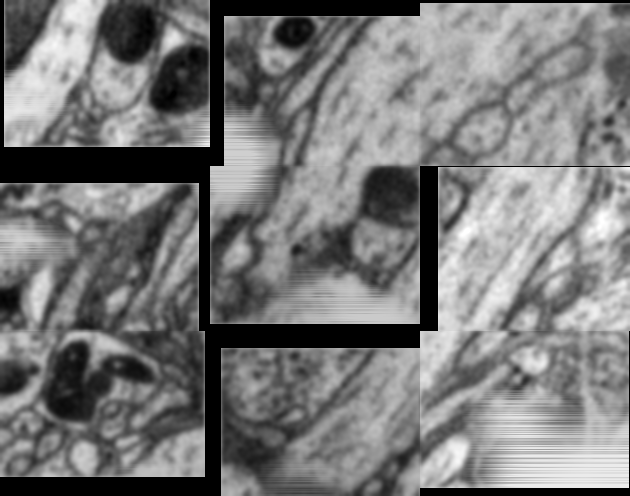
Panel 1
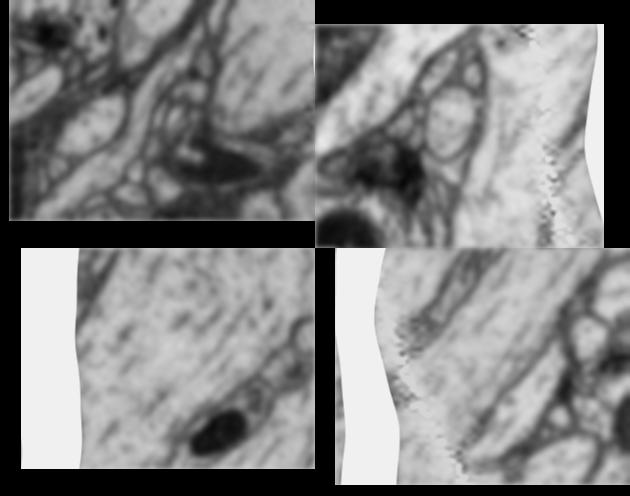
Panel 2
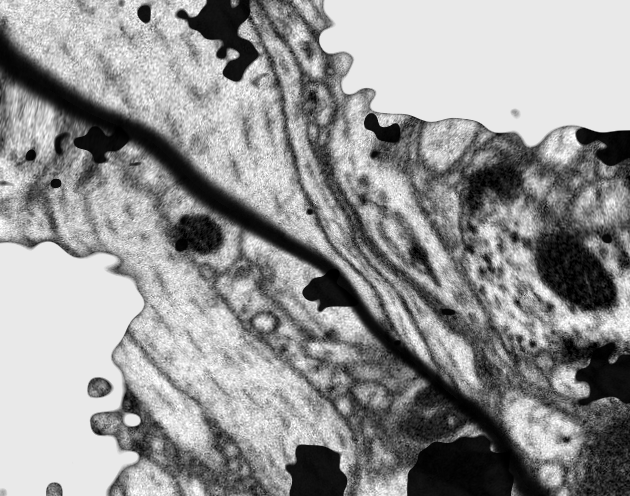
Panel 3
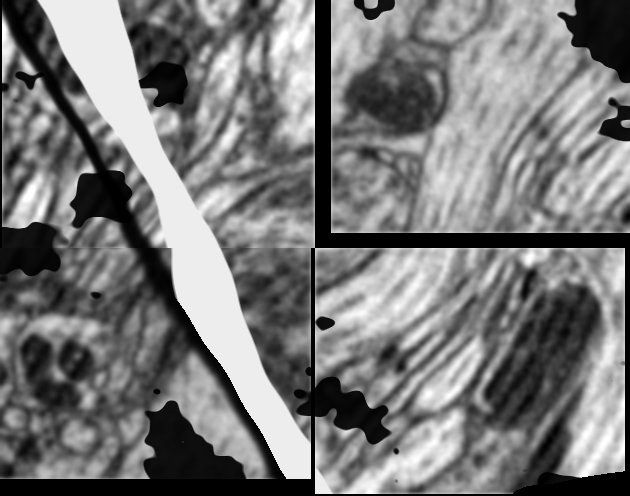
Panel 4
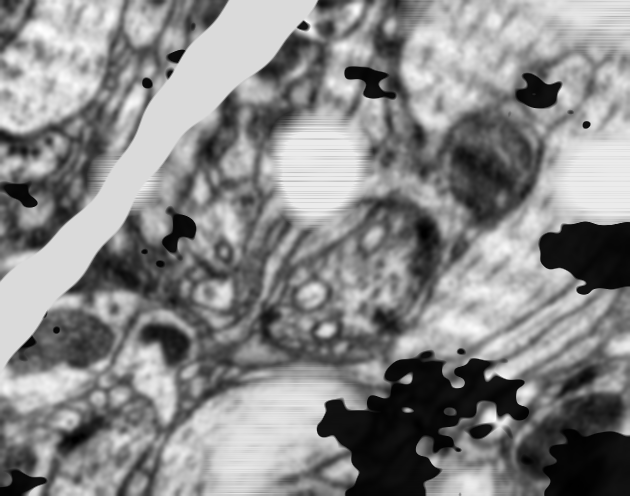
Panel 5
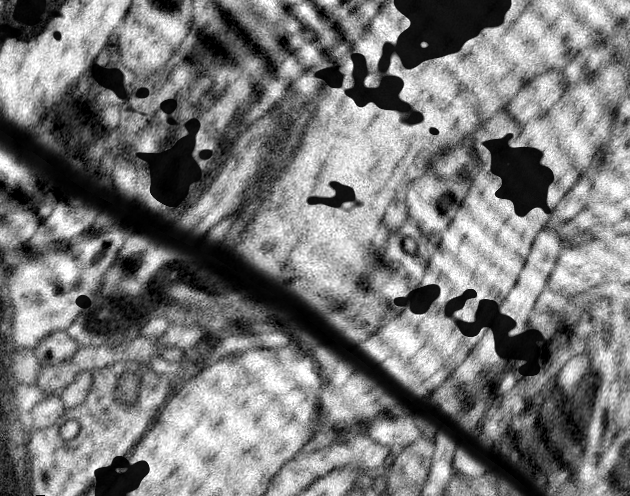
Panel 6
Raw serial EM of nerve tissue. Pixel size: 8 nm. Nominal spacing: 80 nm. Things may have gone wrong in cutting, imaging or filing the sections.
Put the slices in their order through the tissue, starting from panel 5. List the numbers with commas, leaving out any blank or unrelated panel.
5, 4, 1, 6, 3, 2

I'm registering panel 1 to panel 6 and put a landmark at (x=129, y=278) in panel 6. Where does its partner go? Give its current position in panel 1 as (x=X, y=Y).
(x=79, y=368)

